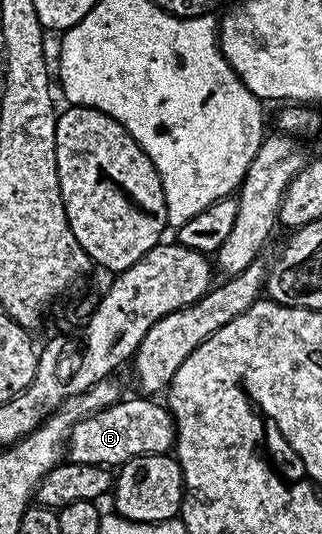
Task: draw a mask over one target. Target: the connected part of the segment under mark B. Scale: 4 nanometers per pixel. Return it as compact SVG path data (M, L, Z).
M149 396L122 397L114 406L96 410L73 423L67 435L67 458L79 464L120 468L127 460L144 454L167 454L175 446L173 416Z

